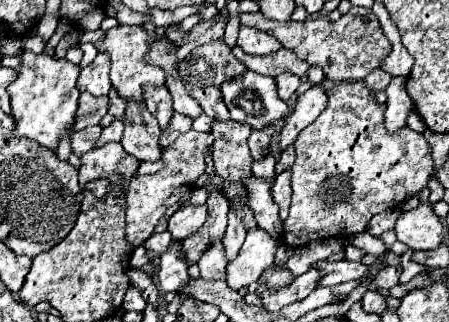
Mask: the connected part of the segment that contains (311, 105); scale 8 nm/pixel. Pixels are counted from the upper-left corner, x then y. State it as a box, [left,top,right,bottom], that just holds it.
[279,84,325,150]

